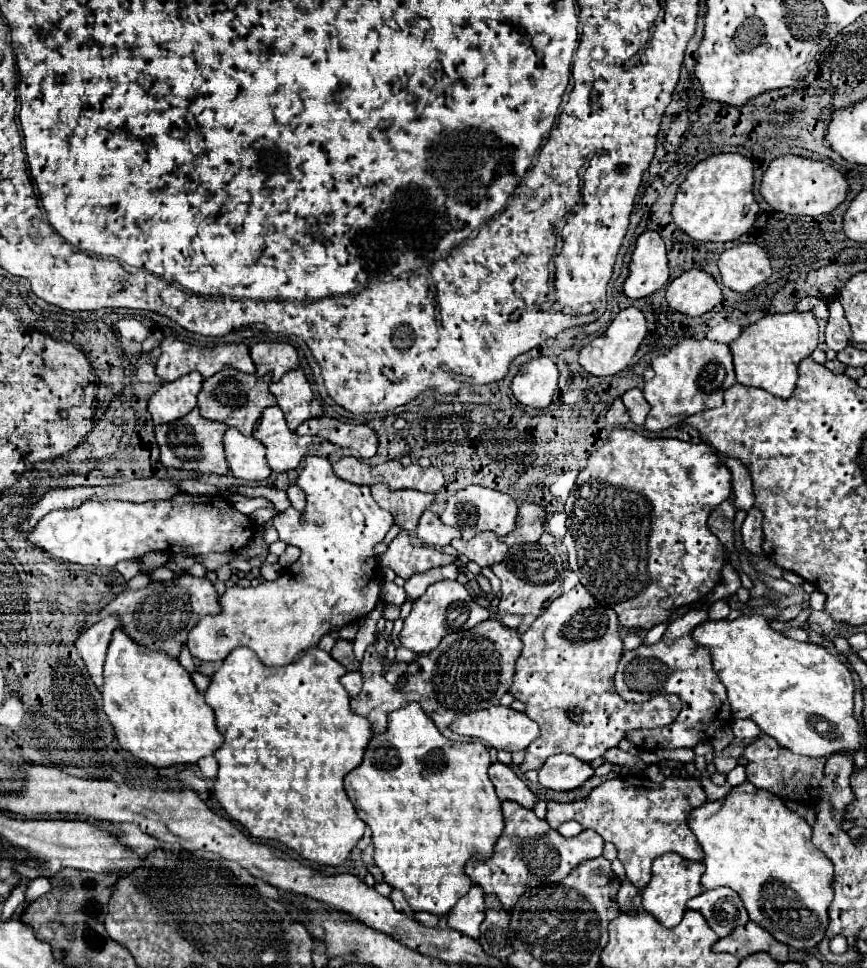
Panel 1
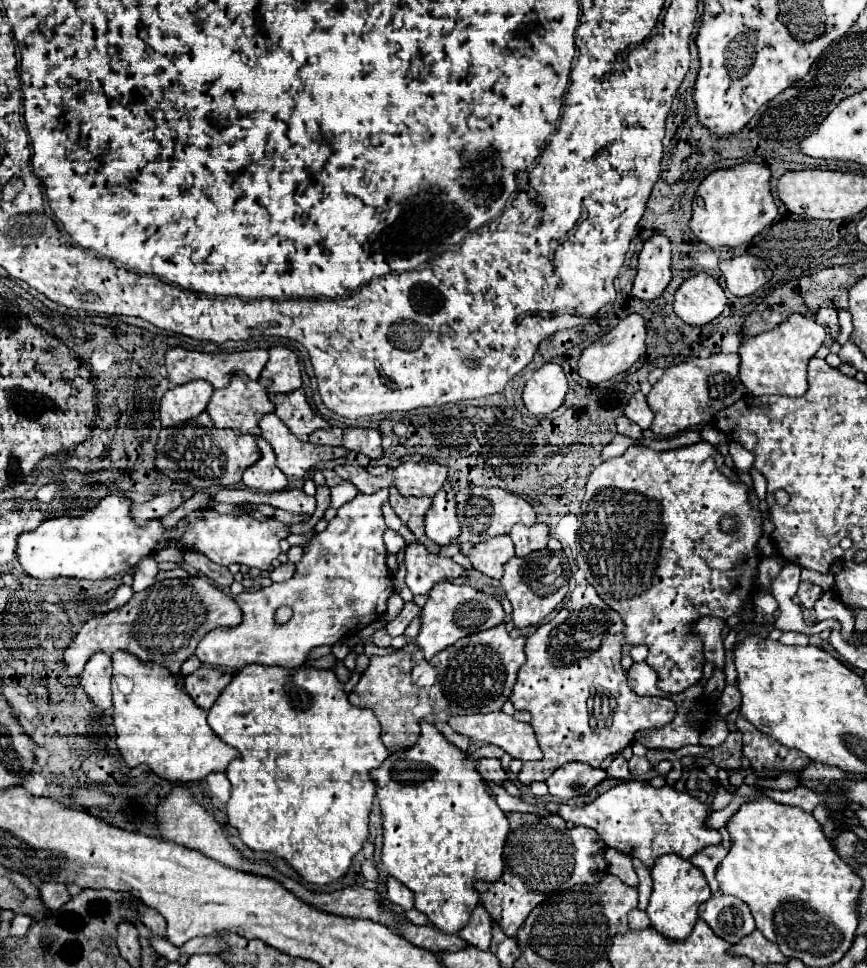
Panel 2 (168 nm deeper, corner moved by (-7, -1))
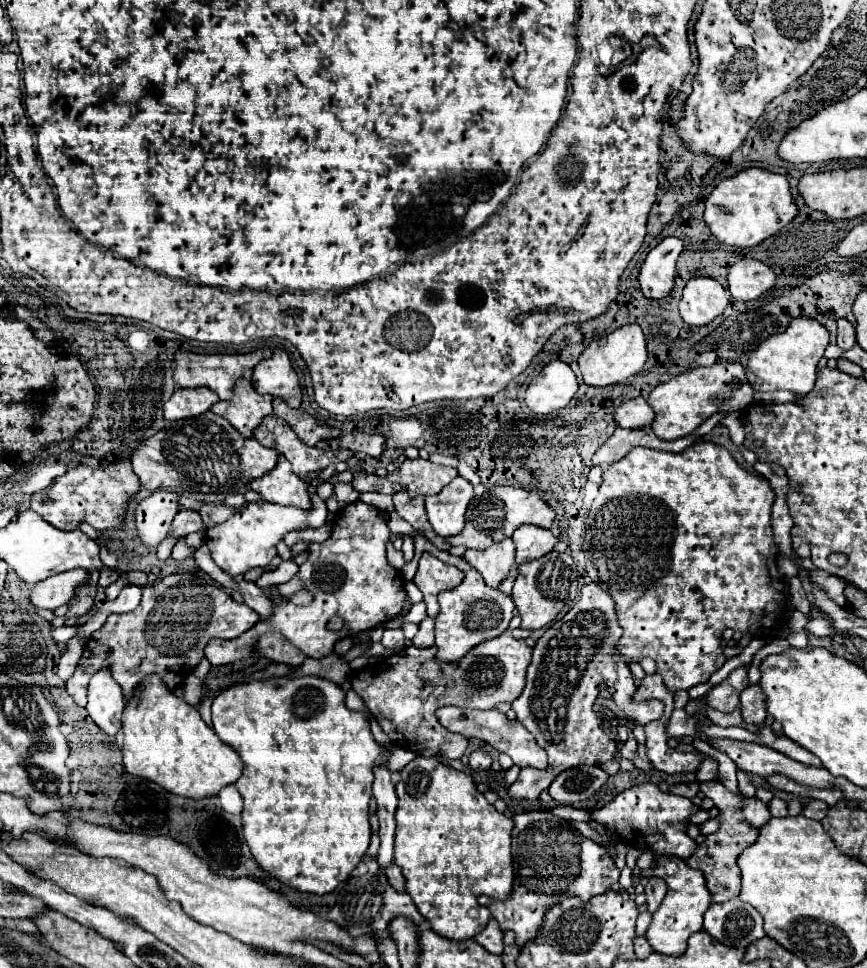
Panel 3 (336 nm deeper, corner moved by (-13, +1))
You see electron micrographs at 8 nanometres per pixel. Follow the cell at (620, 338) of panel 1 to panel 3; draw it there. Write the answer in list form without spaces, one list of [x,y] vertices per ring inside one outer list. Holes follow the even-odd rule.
[[[638,324],[620,326],[618,330],[610,332],[608,336],[590,342],[578,358],[582,380],[590,386],[610,386],[616,382],[624,382],[632,374],[640,372],[644,362],[646,362],[646,340],[644,340],[644,332]]]

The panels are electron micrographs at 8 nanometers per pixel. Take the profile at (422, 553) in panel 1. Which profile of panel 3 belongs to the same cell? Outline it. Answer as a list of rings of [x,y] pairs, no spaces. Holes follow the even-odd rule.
[[[424,552],[418,562],[418,572],[414,576],[414,584],[420,588],[424,594],[424,602],[428,606],[428,614],[436,616],[438,614],[438,592],[450,590],[458,586],[464,578],[464,572],[452,564],[446,564],[432,556],[430,552]]]

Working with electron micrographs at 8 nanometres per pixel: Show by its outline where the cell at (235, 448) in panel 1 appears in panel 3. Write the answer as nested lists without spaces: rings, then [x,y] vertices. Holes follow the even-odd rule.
[[[280,454],[278,464],[274,470],[266,472],[264,476],[250,482],[250,488],[266,502],[276,504],[292,504],[298,508],[310,508],[310,496],[308,496],[308,484],[292,472],[288,466],[288,460]]]

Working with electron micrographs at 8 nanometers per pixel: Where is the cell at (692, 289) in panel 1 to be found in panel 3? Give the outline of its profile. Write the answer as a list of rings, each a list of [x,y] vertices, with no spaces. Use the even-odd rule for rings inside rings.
[[[690,278],[680,298],[680,316],[686,324],[704,326],[724,312],[730,304],[728,292],[714,278]]]

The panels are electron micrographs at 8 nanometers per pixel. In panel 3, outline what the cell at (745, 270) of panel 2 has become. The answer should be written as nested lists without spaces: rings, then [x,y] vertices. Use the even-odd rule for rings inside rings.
[[[742,258],[728,270],[728,290],[736,300],[742,302],[758,298],[774,284],[776,276],[772,268],[754,258]]]

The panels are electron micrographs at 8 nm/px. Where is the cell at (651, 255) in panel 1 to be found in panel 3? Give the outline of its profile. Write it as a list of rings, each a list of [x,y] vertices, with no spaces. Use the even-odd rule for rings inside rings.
[[[664,238],[660,240],[646,256],[638,282],[640,290],[646,298],[664,298],[674,288],[674,266],[682,252],[680,238]]]

